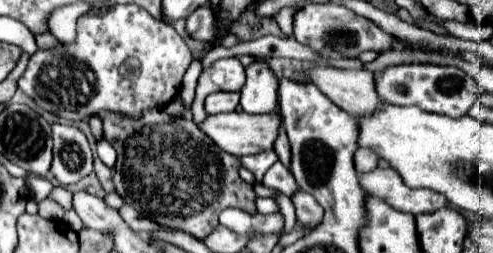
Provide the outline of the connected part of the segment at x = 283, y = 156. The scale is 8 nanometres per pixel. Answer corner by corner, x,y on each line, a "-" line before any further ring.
283,126
279,128
279,134
277,134
277,138
275,138
273,148
275,148
275,152
279,154
279,160
281,160
283,164
287,164
287,168
289,168
289,140
287,140
287,134
285,134

